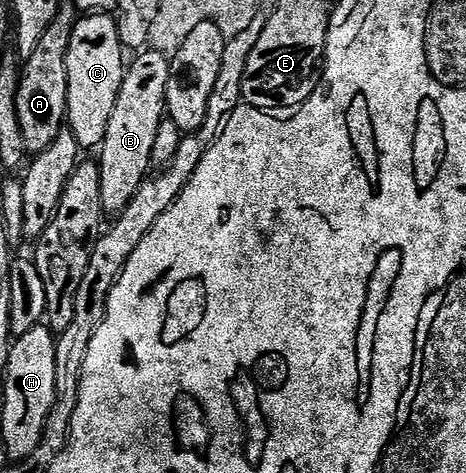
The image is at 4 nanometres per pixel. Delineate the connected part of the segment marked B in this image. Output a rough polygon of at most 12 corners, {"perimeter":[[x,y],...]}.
{"perimeter":[[130,60],[97,151],[111,217],[153,164],[171,60]]}

